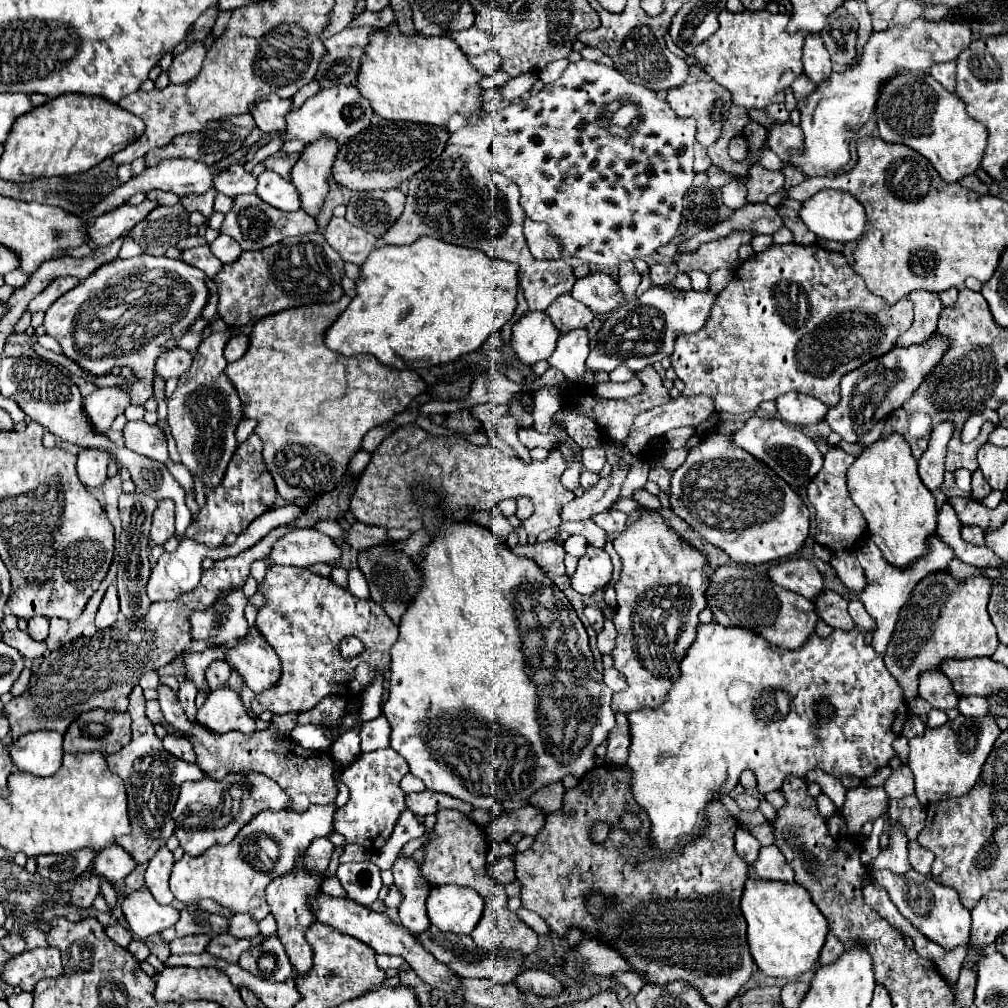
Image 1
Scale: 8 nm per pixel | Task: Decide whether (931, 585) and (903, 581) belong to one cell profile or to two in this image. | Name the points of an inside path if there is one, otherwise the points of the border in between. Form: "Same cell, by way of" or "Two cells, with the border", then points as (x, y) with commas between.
Two cells, with the border (883, 655), (886, 655), (900, 610), (910, 599), (910, 594), (918, 585), (918, 582), (921, 582), (930, 574), (946, 572)

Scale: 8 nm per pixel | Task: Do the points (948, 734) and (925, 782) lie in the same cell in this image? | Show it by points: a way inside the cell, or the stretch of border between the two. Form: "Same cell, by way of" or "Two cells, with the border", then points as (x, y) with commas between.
Same cell, by way of (933, 758)

